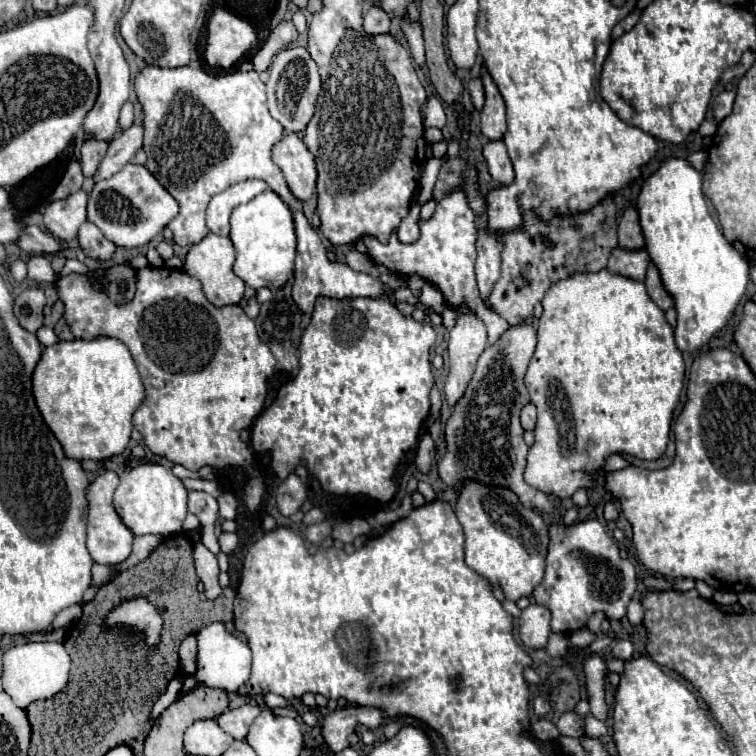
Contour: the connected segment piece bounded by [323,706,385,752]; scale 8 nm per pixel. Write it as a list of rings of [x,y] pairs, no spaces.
[[[339,708],[325,716],[323,720],[323,738],[333,752],[341,752],[347,748],[347,736],[355,732],[357,724],[365,724],[369,730],[375,730],[383,722],[383,712],[379,708]]]

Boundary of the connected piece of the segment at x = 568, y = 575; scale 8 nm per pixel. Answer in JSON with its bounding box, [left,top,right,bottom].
[533,520,637,634]

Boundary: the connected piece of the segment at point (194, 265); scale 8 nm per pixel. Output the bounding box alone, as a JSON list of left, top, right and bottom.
[183,232,245,306]

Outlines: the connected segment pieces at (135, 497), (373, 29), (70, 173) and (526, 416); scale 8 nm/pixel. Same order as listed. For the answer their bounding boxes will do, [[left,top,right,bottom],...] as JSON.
[[113,464,187,538],[363,4,391,34],[51,162,83,200],[521,404,537,430]]

